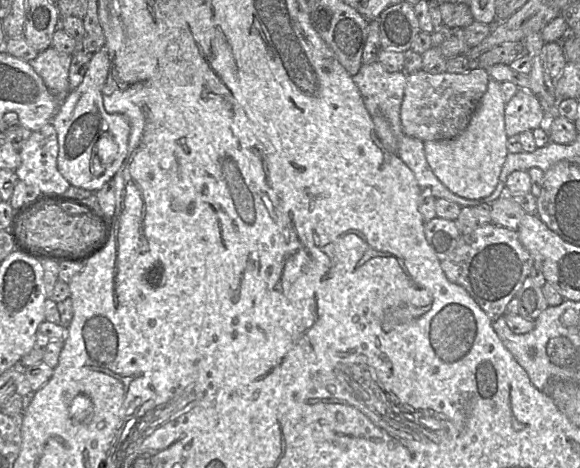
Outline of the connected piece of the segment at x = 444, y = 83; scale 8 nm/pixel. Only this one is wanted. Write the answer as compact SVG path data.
M477 66L461 74L443 72L430 74L419 70L407 77L401 104L401 126L407 136L421 141L452 139L462 133L487 90L487 72Z

